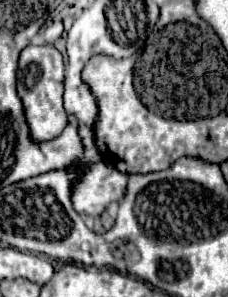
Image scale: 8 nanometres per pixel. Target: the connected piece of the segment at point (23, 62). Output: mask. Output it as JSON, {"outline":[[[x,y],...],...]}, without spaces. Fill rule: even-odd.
{"outline":[[[26,46],[20,52],[18,64],[18,96],[24,104],[24,114],[32,132],[32,138],[38,142],[56,138],[68,124],[68,116],[62,104],[62,82],[64,82],[64,60],[54,46]]]}

